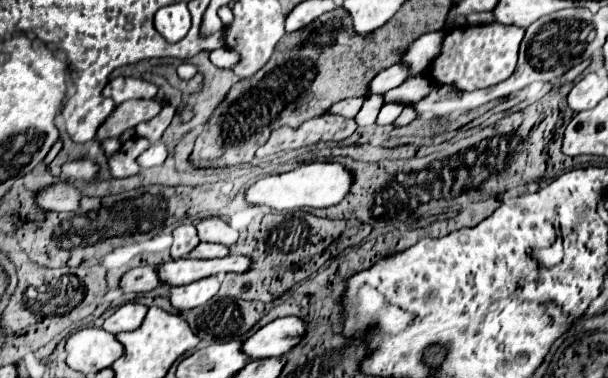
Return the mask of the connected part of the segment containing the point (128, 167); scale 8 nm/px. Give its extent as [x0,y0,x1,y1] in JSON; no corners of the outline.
[110,138,150,178]

